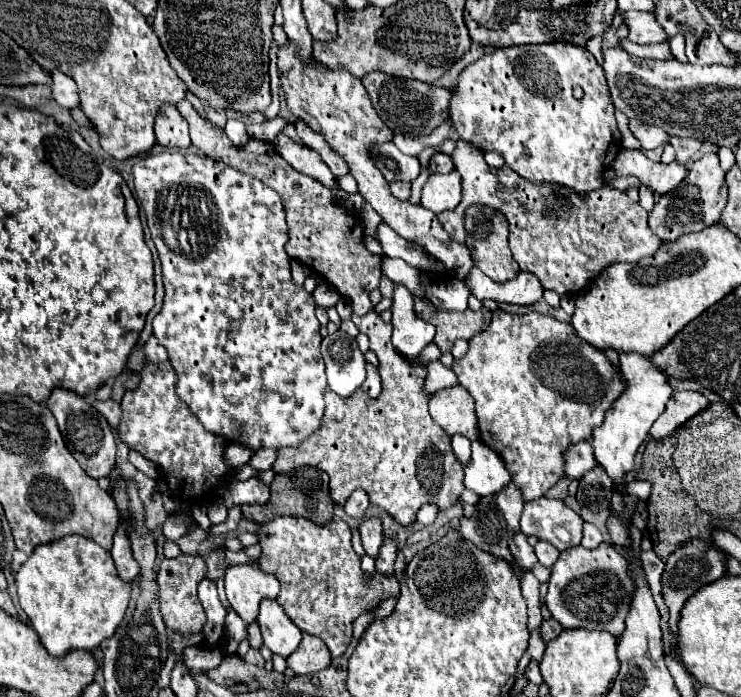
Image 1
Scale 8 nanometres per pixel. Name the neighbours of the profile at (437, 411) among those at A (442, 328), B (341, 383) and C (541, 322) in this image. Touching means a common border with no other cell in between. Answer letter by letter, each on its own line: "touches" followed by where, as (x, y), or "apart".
A: apart
B: apart
C: touches (474, 408)

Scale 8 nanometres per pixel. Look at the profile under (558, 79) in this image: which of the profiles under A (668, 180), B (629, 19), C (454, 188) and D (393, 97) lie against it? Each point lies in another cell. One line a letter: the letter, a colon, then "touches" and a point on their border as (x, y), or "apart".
A: touches (615, 158)
B: apart
C: apart
D: touches (451, 100)

